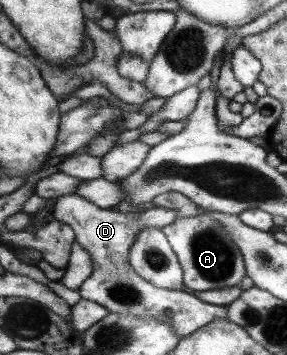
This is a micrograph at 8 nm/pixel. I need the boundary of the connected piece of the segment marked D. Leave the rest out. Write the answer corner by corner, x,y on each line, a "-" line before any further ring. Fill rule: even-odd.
76,193
62,194
58,198
54,198
54,200
51,220
63,222
72,229
76,244
84,249
84,252
88,254
92,263
92,272
78,287
77,292
80,295
80,299
98,304
107,313
128,313
134,316
134,318
157,318
160,322
168,322
172,326
172,332
180,339
190,336
194,330
198,330
200,326
206,326
212,320
226,320
228,322
228,319
226,319
226,308
201,302
187,290
164,290
157,286
152,286
152,284
140,278
128,264
128,251
132,241
135,239
135,234
142,227
160,228
172,224
177,217
177,214
173,210
153,207
140,213
135,211
131,212
131,214
120,214
112,209
98,208

